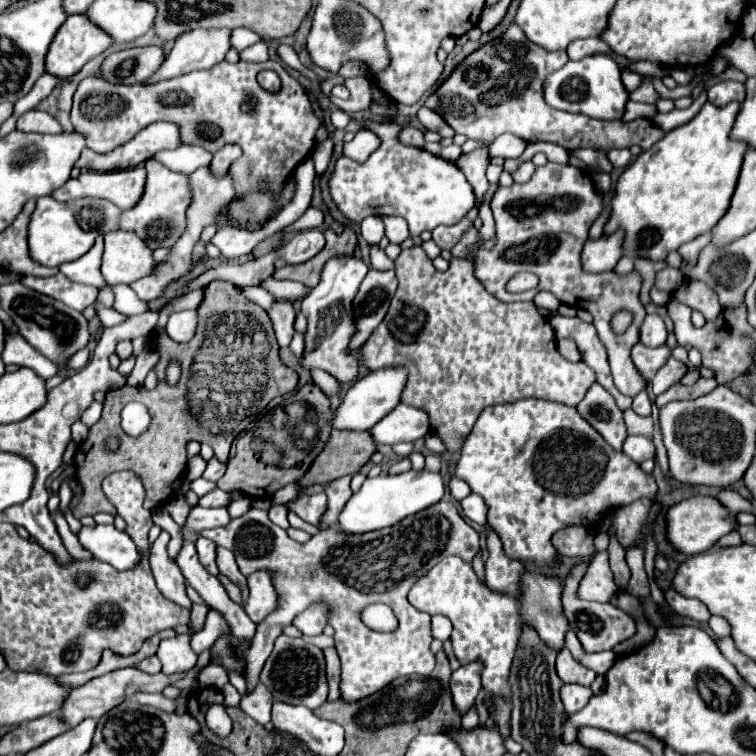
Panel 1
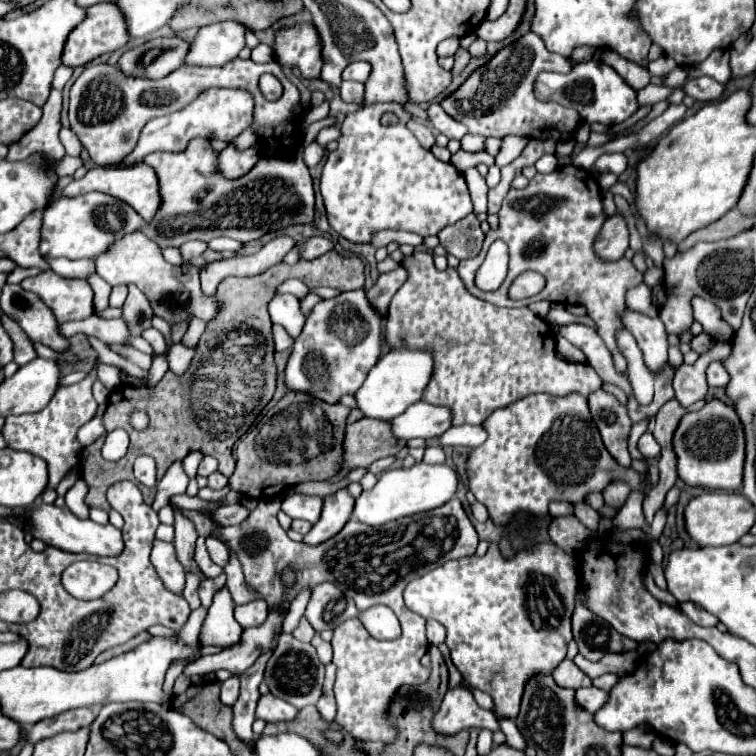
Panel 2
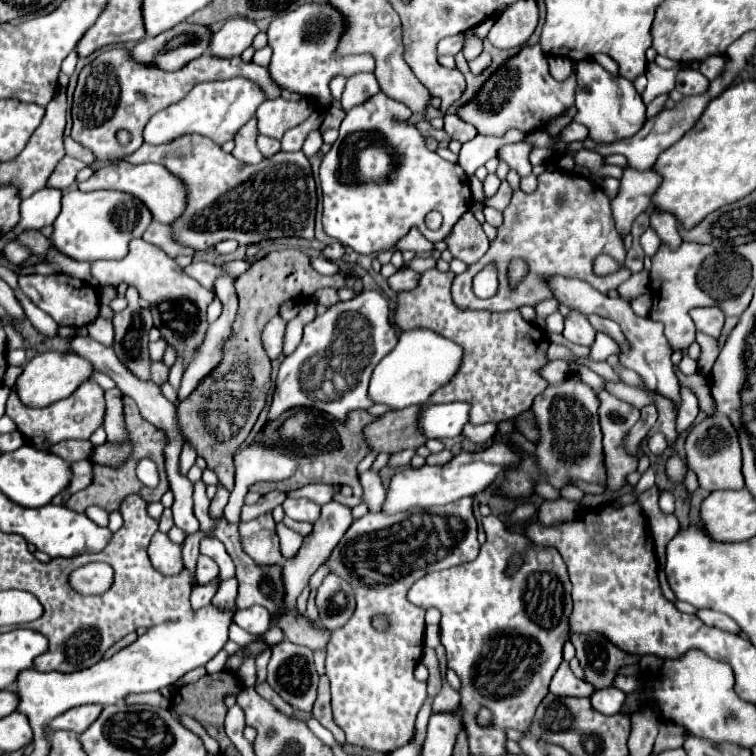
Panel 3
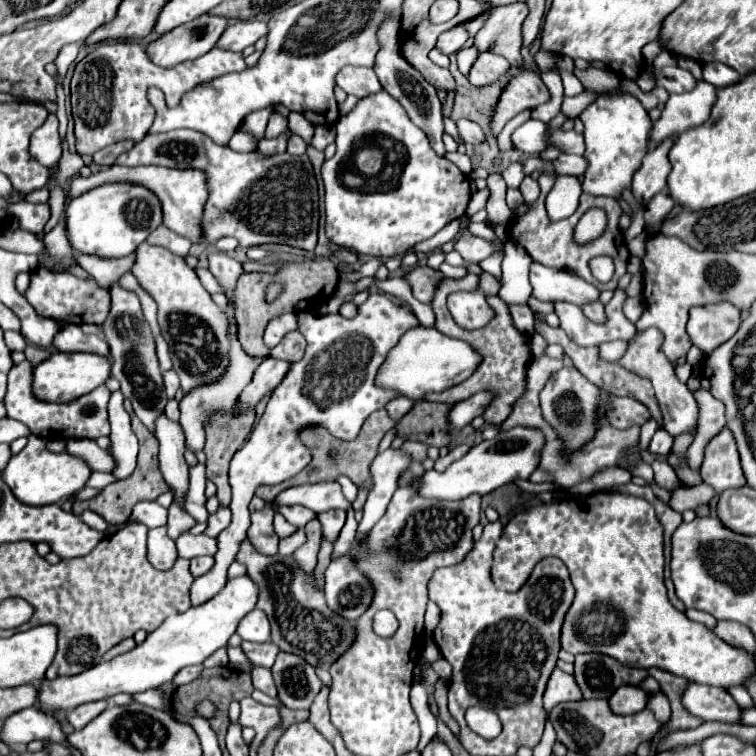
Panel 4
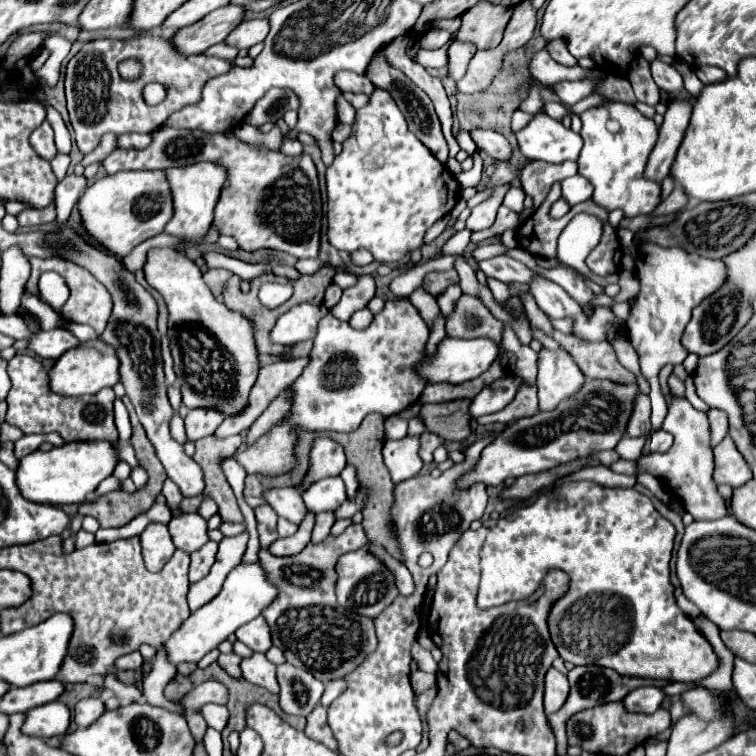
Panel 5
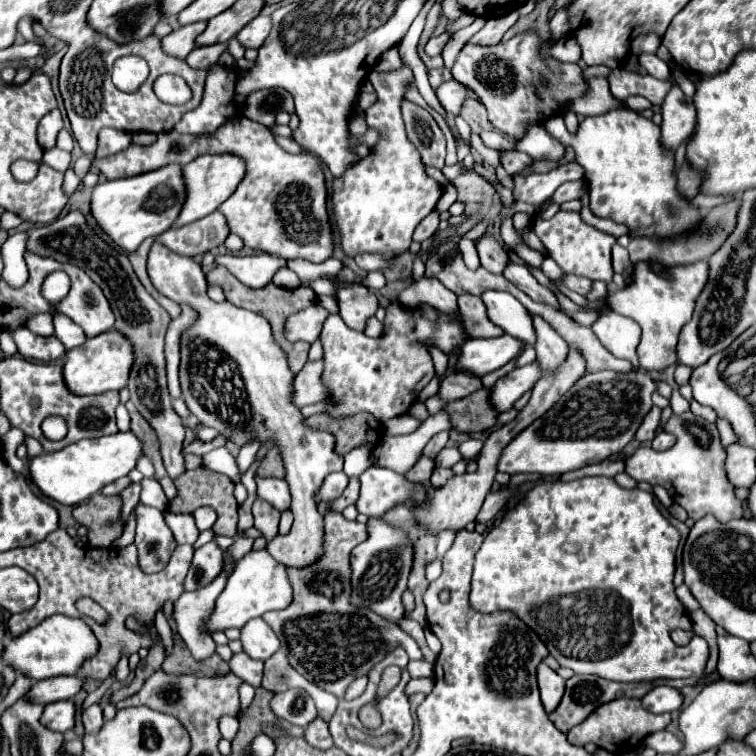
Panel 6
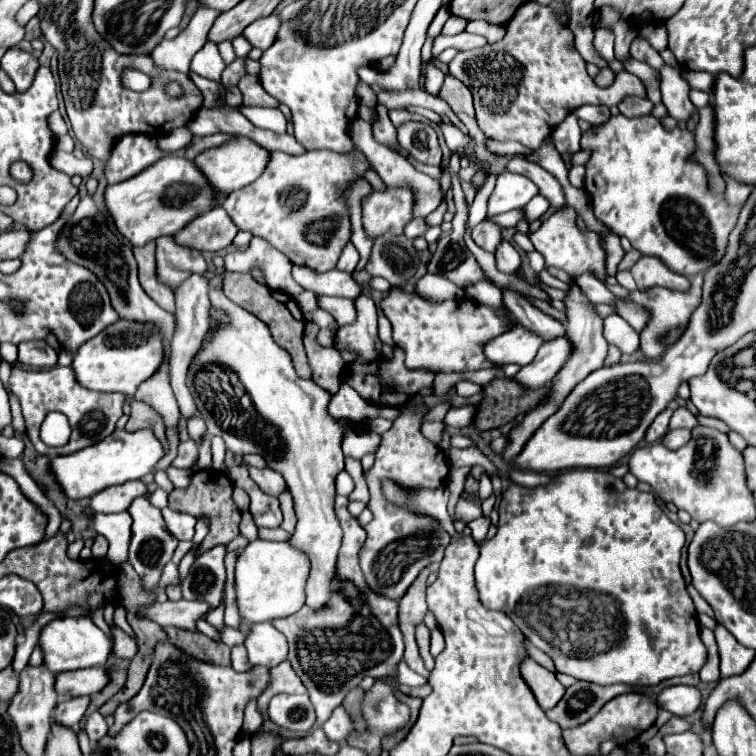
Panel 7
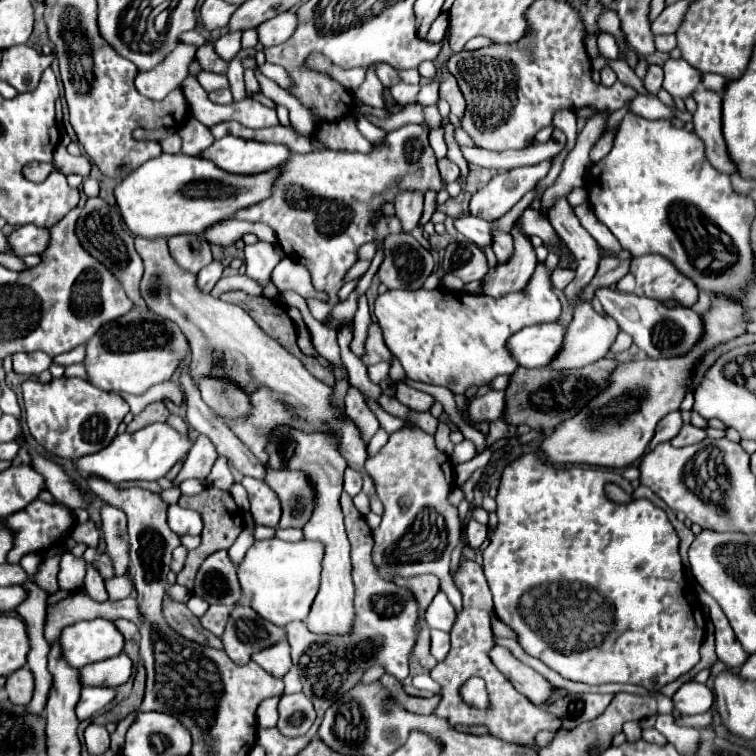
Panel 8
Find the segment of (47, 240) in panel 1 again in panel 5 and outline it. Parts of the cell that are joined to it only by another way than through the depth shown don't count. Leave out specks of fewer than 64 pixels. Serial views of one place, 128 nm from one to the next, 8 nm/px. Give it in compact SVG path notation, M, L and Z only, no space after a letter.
M164 170L152 172L116 172L112 176L104 176L86 188L82 198L78 200L78 212L86 232L100 242L112 254L124 258L136 244L160 234L166 222L172 218L172 196L168 192L168 182L164 180Z

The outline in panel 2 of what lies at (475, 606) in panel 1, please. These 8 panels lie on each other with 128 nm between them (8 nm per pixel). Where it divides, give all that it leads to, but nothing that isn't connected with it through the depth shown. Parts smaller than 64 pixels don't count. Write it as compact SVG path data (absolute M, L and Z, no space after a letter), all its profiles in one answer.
M492 544L482 558L470 556L448 560L422 578L412 580L404 590L404 602L412 612L422 614L424 618L434 618L446 626L446 644L464 682L488 692L494 698L498 716L516 718L528 676L534 672L552 672L566 658L566 646L572 640L570 616L576 586L576 558L568 556L558 546L538 544L532 550L518 552L512 560L504 560L498 546Z

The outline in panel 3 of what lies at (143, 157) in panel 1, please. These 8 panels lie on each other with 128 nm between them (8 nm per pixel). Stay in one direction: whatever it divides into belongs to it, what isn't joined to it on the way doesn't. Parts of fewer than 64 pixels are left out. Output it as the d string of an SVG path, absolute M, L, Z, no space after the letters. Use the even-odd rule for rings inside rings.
M232 78L224 82L202 82L196 88L192 88L192 92L184 100L160 110L150 118L150 122L144 128L144 142L156 146L156 144L168 144L184 134L200 134L222 146L224 142L234 140L236 132L250 118L254 118L254 112L262 102L264 94L250 80ZM64 156L64 158L58 162L58 166L56 166L56 170L52 172L52 176L48 178L48 184L54 186L54 188L66 190L66 188L70 188L70 186L74 184L76 172L78 172L80 168L82 168L82 162L80 162L80 160L70 158L70 156Z

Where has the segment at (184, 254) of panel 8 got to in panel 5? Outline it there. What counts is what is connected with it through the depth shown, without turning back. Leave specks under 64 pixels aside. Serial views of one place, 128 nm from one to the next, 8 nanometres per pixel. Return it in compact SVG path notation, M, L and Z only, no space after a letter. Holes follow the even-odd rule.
M172 248L148 250L142 270L146 282L166 300L170 314L168 336L182 402L188 408L220 408L224 414L240 412L246 406L248 392L260 368L252 324L218 302L204 284L200 268L188 256ZM318 438L310 452L308 480L304 480L300 490L304 490L306 486L310 486L312 482L316 482L320 478L340 476L344 466L346 466L346 456L344 456L344 450L340 448L340 444L336 444L330 438ZM312 512L306 516L306 520L298 526L298 532L294 536L288 538L278 538L272 546L270 552L274 556L290 556L296 552L302 552L306 548L306 544L310 542L310 534L312 534Z

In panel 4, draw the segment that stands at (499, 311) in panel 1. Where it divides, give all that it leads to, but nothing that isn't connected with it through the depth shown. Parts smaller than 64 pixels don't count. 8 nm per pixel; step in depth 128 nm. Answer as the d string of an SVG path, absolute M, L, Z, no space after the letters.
M466 274L464 278L446 278L444 276L436 284L436 292L434 292L434 298L432 298L430 306L432 306L434 316L436 316L436 324L434 326L442 334L446 334L446 336L452 336L452 338L458 338L458 340L464 340L464 342L472 344L472 348L482 356L482 362L480 362L480 366L476 368L476 372L468 380L452 386L452 388L448 388L444 392L426 396L426 400L430 400L430 402L444 402L444 404L456 404L460 400L466 400L466 398L478 394L478 392L492 392L494 398L492 398L491 405L484 411L483 417L486 422L498 426L498 424L502 424L508 418L508 414L512 412L516 400L522 398L524 392L526 392L526 380L528 380L526 368L528 368L528 362L532 360L532 342L530 342L530 336L526 336L524 332L520 332L514 326L510 310L508 310L508 304L502 302L498 296L488 296L488 302L492 302L492 308L494 308L496 314L484 328L466 330L466 328L462 328L462 326L458 326L454 322L454 318L450 316L450 312L446 308L448 294L456 292L456 290L472 290L476 286L476 280L478 280L476 274Z

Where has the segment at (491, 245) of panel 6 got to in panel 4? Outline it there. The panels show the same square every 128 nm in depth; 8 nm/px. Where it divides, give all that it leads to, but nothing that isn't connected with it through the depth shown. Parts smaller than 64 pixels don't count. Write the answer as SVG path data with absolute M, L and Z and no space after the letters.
M540 264L530 266L530 284L532 296L542 302L572 302L582 308L598 300L598 290L580 276Z

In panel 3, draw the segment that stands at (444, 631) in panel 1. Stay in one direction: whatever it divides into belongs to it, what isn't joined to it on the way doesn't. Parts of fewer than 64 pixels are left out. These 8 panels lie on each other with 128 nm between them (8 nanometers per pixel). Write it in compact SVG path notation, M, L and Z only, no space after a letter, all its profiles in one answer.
M436 624L426 626L426 634L424 634L424 644L430 648L436 648L440 644L440 628Z

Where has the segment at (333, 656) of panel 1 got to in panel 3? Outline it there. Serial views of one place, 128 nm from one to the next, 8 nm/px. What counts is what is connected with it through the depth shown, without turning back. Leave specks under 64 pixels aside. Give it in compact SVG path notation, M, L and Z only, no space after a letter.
M326 674L320 678L318 698L316 698L316 702L314 702L312 714L314 714L314 718L316 718L324 728L328 728L328 730L334 734L334 738L336 738L338 744L344 744L344 742L346 742L346 740L344 740L344 732L338 728L338 724L336 724L334 718L332 718L332 706L330 706L330 680L328 680Z

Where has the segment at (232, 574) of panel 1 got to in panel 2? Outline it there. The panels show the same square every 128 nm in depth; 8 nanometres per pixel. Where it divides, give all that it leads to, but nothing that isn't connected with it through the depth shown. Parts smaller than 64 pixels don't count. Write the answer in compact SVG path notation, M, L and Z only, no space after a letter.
M208 538L206 540L206 546L208 546L208 552L210 552L210 558L218 564L218 566L226 566L228 560L230 560L230 550L226 548L224 542L220 542L218 538Z

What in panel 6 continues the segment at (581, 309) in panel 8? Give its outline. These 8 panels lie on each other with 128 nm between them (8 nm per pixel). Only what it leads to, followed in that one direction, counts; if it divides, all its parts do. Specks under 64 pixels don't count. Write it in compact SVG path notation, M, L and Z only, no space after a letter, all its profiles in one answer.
M534 364L522 366L512 370L510 374L506 374L504 378L500 378L492 388L490 388L490 404L496 412L506 412L514 406L514 402L526 392L530 390L536 380L542 376L540 368Z

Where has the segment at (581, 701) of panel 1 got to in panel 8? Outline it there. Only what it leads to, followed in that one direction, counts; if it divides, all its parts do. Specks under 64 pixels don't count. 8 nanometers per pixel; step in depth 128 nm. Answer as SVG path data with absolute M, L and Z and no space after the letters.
M686 682L678 688L678 692L672 696L674 708L684 714L684 716L692 716L692 714L704 714L710 710L712 706L712 692L698 682Z

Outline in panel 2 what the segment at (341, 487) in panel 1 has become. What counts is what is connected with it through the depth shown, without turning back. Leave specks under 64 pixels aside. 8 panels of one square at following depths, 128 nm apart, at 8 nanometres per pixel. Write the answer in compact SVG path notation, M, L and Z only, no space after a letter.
M346 488L330 494L324 498L324 510L320 520L312 526L312 530L304 536L304 542L308 544L320 544L328 540L328 536L334 536L340 532L340 528L350 520L354 498Z

